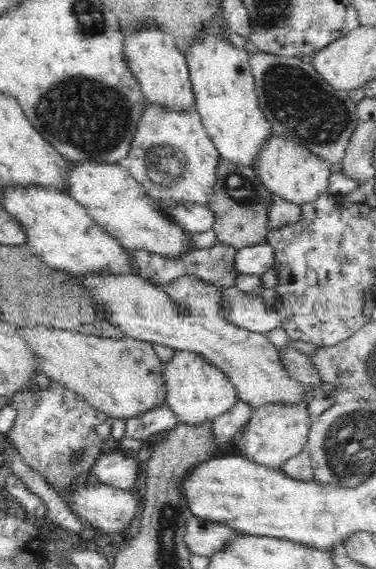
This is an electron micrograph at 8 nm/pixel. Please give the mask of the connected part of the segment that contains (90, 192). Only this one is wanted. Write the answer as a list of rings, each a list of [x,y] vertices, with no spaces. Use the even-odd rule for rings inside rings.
[[[71,162],[71,192],[69,195],[89,210],[93,219],[110,232],[128,250],[144,250],[165,258],[179,260],[196,250],[192,232],[173,220],[169,213],[159,208],[130,169],[117,164]]]

